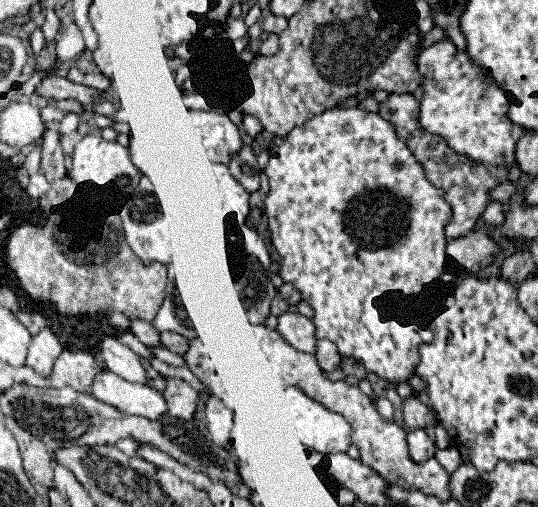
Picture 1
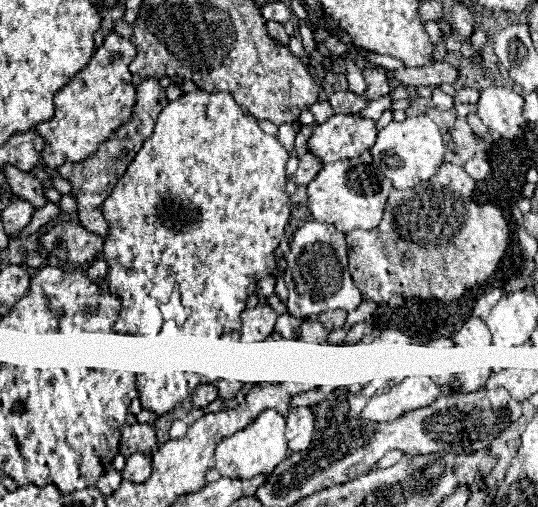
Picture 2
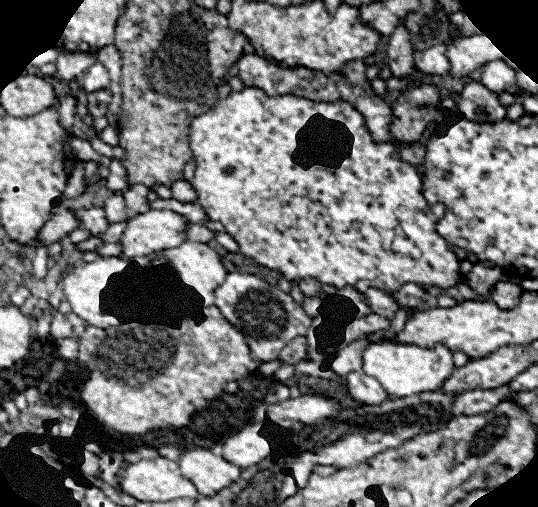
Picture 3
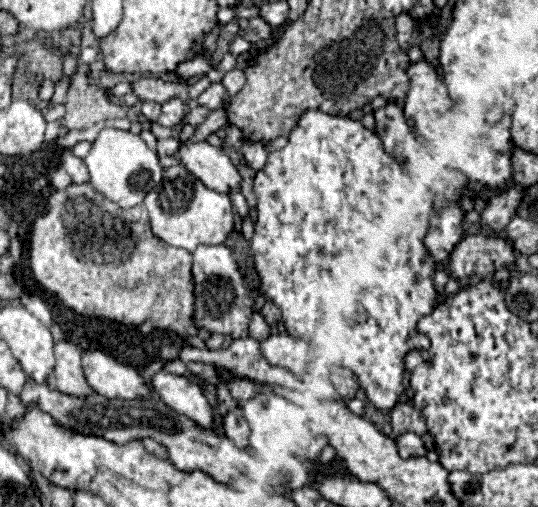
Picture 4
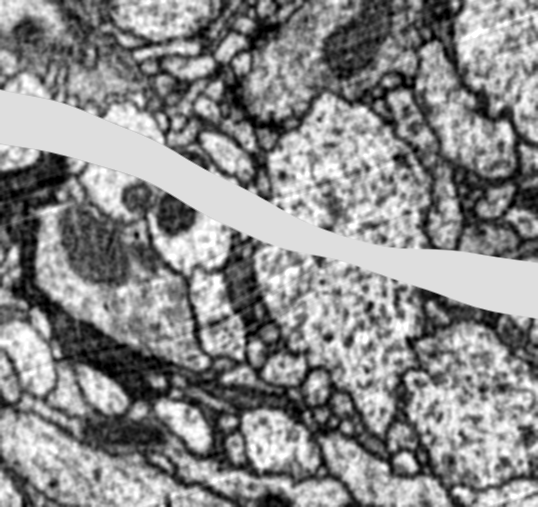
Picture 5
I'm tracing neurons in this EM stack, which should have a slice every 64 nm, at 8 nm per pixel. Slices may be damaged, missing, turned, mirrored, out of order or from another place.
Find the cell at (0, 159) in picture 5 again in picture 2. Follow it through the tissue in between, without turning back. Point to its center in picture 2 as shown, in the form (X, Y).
(500, 110)

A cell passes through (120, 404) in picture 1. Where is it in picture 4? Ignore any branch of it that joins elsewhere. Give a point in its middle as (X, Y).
(113, 381)

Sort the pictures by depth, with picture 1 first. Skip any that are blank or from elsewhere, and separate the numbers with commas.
1, 2, 3, 4, 5

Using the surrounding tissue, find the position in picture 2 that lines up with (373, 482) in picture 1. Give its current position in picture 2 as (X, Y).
(193, 506)

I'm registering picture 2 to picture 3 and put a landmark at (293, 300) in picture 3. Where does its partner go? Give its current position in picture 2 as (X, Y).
(285, 284)

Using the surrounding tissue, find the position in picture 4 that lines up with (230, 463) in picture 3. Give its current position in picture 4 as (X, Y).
(87, 376)

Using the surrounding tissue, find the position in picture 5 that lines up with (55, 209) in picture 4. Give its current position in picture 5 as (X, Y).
(54, 221)

